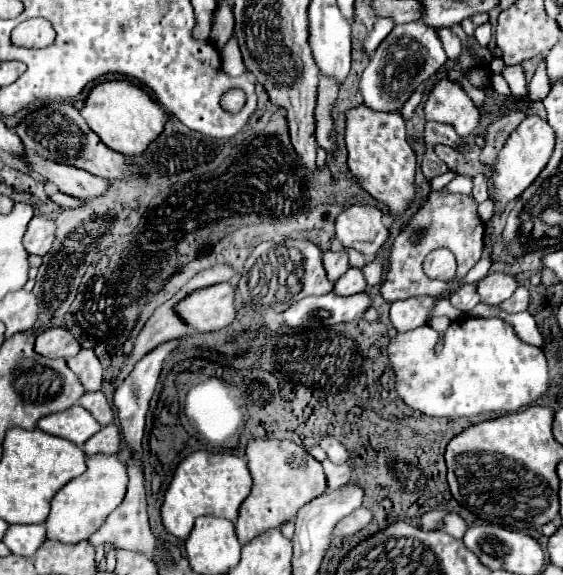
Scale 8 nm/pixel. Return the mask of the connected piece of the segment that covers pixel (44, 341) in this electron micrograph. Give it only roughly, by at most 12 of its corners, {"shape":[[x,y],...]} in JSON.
{"shape":[[66,328],[36,336],[36,352],[46,358],[68,358],[78,340]]}

